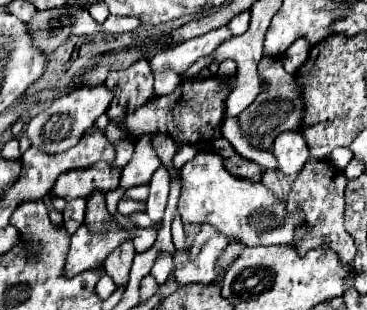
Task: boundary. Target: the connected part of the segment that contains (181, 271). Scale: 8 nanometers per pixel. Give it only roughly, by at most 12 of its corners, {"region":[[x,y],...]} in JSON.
{"region":[[216,233],[194,261],[174,269],[180,285],[212,285],[232,237]]}

